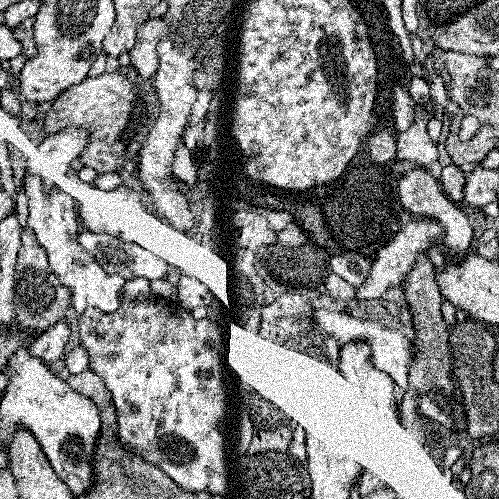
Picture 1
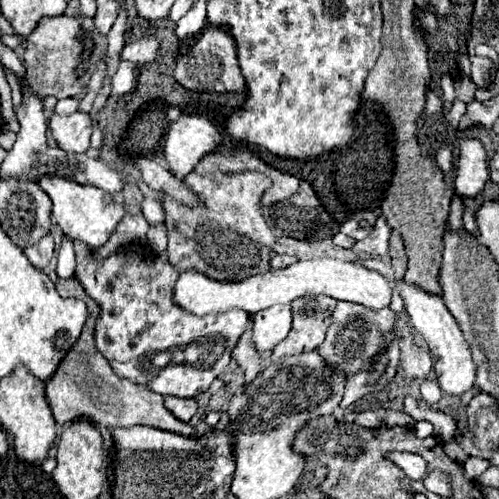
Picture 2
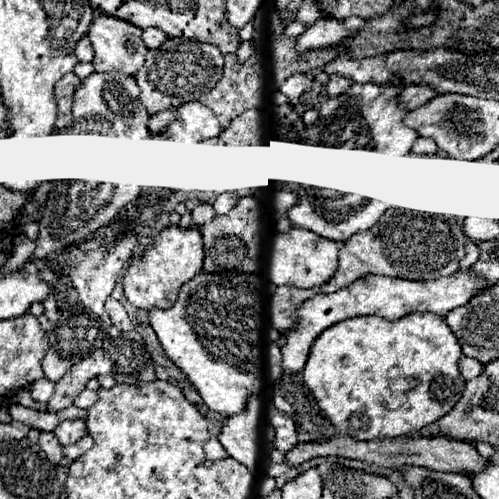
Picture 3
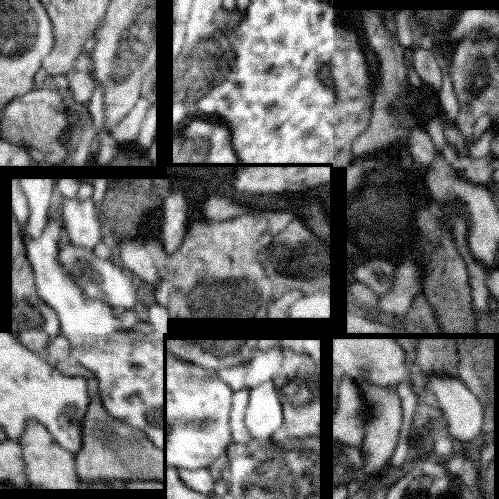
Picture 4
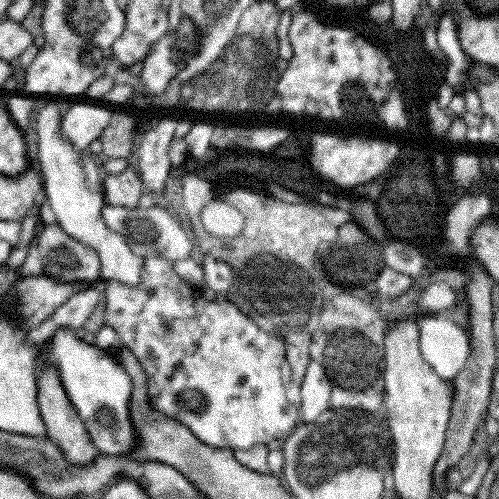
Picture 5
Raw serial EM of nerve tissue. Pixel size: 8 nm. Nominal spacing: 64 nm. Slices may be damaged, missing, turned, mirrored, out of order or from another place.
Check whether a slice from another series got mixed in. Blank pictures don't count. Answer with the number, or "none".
3

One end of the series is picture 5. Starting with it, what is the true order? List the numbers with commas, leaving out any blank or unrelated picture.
5, 1, 4, 2

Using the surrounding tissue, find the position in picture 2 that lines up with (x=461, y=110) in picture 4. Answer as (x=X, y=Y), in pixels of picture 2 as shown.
(x=470, y=56)

